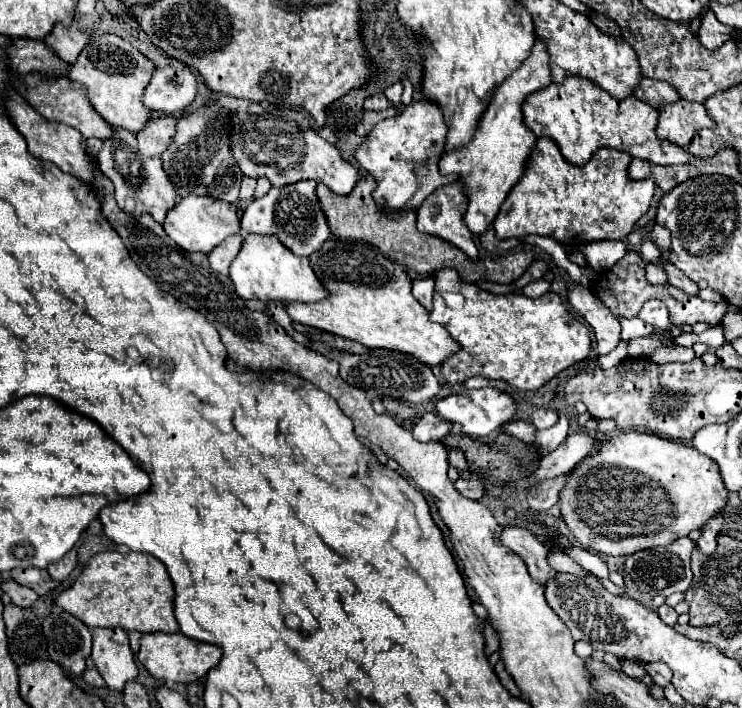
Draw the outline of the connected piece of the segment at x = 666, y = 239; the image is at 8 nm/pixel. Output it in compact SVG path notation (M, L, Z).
M655 224L653 230L651 230L651 240L661 248L661 250L669 250L671 246L671 236L669 236L669 230L661 224Z

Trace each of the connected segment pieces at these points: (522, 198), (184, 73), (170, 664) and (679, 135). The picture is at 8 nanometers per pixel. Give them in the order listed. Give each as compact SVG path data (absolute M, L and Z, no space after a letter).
M539 138L535 152L531 154L527 162L527 170L523 178L517 182L515 190L509 192L505 202L501 204L501 210L493 222L497 238L521 238L529 234L539 236L553 236L563 246L583 246L587 242L595 240L621 240L631 234L633 224L649 210L655 182L653 180L631 180L627 174L631 156L627 152L619 150L599 150L593 154L593 158L583 166L569 164L561 152L559 146L549 138Z
M157 68L157 74L153 74L153 82L149 82L149 90L145 90L143 100L145 106L157 112L183 112L193 104L197 88L197 76L191 72L191 68Z
M153 632L153 634L143 634L141 636L141 650L137 654L139 662L149 670L149 674L157 680L163 680L167 684L191 684L207 676L211 668L215 668L221 660L223 650L215 644L207 642L197 642L187 638L185 634L163 634L163 632Z
M681 100L675 102L673 106L661 106L657 136L687 150L695 132L713 126L715 122L707 116L705 106L697 106L697 102Z

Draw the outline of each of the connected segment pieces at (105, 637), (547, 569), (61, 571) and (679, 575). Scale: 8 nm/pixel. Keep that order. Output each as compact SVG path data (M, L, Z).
M93 628L93 652L91 652L91 658L93 658L99 674L107 682L107 686L117 690L117 692L123 690L125 682L137 678L137 664L135 664L133 652L129 648L127 632L123 628Z
M505 526L501 534L501 542L503 546L507 546L509 550L513 550L525 560L529 574L537 584L545 586L547 582L555 580L557 572L547 562L549 550L529 530L517 528L517 526Z
M73 548L61 562L55 562L53 566L49 566L47 572L53 580L65 580L75 570L75 566L77 566L77 550Z
M679 538L669 546L655 546L651 550L641 550L637 554L627 556L625 572L635 580L635 584L641 588L641 592L647 592L651 596L663 594L669 596L673 592L685 592L691 584L691 552L695 548L695 542L691 538Z

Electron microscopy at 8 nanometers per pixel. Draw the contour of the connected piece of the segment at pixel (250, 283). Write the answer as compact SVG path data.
M247 234L241 246L241 252L231 264L231 278L235 292L243 300L261 300L261 302L319 302L329 296L327 288L319 282L315 272L309 266L307 258L295 256L291 250L285 250L277 238L257 238L257 234Z

